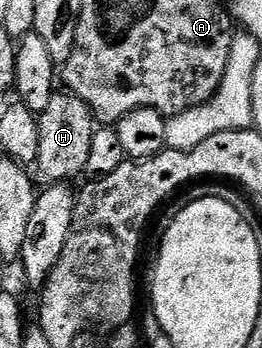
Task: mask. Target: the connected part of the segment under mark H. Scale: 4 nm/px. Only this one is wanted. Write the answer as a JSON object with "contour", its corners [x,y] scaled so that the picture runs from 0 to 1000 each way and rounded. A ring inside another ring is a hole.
{"contour":[[[218,267],[176,307],[141,330],[149,348],[149,454],[141,460],[141,483],[149,480],[145,511],[168,514],[179,532],[240,532],[282,503],[317,503],[332,489],[332,466],[340,463],[340,414],[355,408],[355,382],[370,362],[370,345],[351,330],[347,316],[324,302],[324,290],[309,290],[286,273],[267,267]]]}

